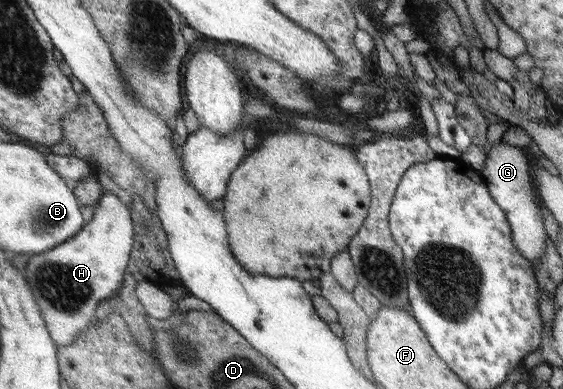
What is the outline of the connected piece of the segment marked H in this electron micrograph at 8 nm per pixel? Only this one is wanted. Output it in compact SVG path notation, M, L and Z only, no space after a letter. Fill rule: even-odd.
M114 193L101 195L94 217L82 231L53 250L32 256L26 266L26 282L40 306L50 336L59 347L70 346L94 320L98 304L114 296L129 268L136 226L132 213Z

